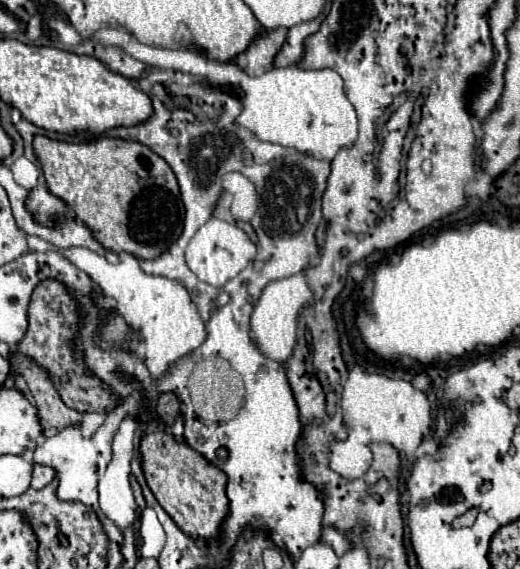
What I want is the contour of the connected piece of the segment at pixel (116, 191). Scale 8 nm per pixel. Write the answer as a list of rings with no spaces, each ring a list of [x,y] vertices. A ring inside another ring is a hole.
[[[34,135],[32,147],[48,191],[72,207],[106,249],[154,259],[182,233],[184,205],[176,177],[170,165],[146,145],[112,137],[68,143]]]

